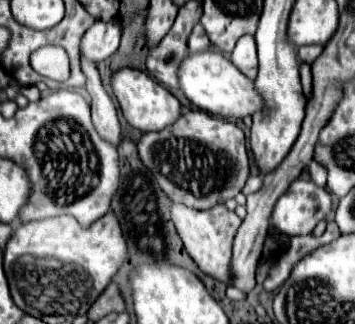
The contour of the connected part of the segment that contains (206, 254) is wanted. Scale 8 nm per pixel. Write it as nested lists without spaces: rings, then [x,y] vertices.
[[[174,204],[172,206],[172,220],[176,224],[176,230],[178,230],[182,242],[184,242],[186,252],[192,256],[192,260],[198,264],[198,268],[204,274],[208,274],[224,284],[230,284],[232,240],[234,240],[238,226],[242,224],[238,214],[228,210],[224,204],[216,204],[210,210],[194,210],[184,204]]]

